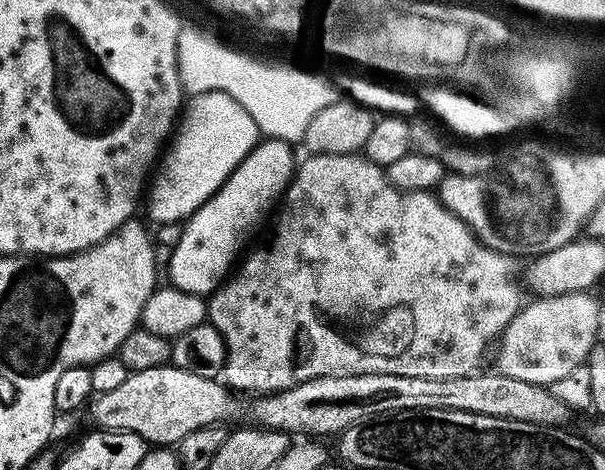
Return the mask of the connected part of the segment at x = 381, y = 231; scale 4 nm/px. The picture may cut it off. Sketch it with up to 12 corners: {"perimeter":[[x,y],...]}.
{"perimeter":[[358,154],[207,302],[222,381],[453,380],[521,266]]}

